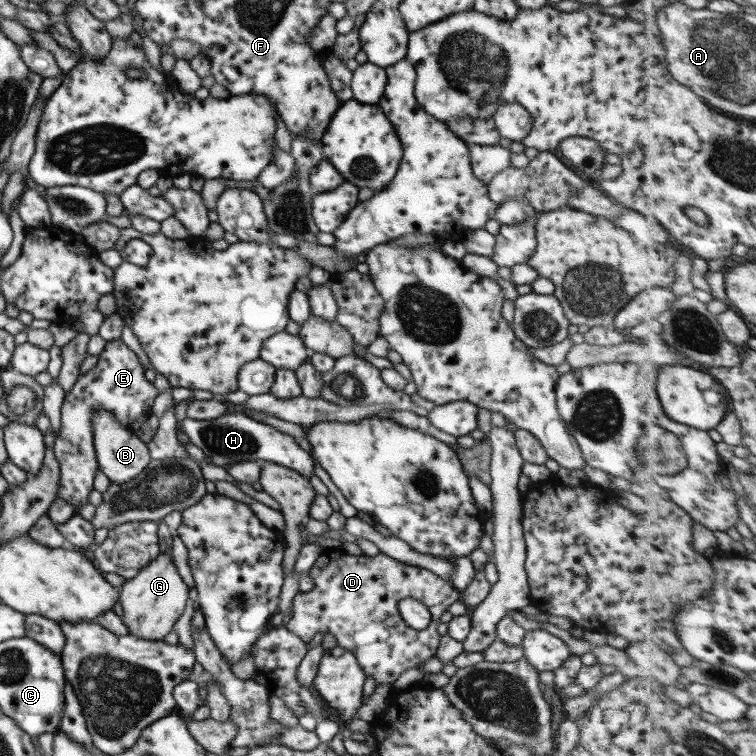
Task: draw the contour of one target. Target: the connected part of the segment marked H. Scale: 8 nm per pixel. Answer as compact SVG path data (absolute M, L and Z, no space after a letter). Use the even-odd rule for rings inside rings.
M229 413L214 420L184 418L179 428L188 435L194 446L202 449L204 456L211 456L216 466L227 468L236 462L266 461L290 468L308 480L315 474L313 456L303 450L295 438L279 432L272 426L257 422L244 413Z

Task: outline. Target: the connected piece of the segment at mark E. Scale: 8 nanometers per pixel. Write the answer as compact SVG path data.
M119 337L117 340L106 341L96 366L87 373L80 374L70 392L65 393L65 401L61 407L61 430L56 435L53 447L60 463L61 479L56 496L72 504L76 513L83 503L88 502L90 491L94 489L94 476L99 467L93 447L91 415L95 410L108 410L128 428L133 420L142 414L150 413L159 390L146 379L144 372L144 366L136 353Z

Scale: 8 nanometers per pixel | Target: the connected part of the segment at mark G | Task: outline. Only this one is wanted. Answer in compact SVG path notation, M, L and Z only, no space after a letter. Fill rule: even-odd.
M160 553L120 587L120 602L124 611L121 619L128 628L128 635L142 640L162 641L182 616L188 592L189 587L179 575L171 555Z

